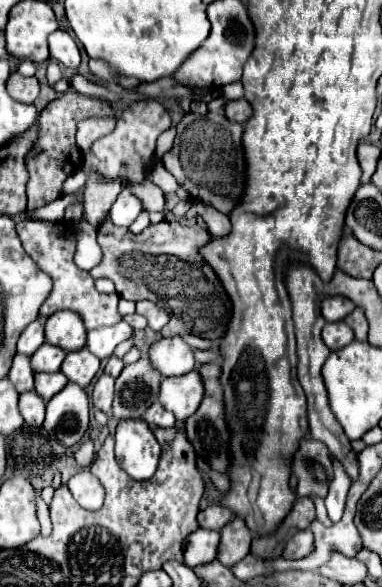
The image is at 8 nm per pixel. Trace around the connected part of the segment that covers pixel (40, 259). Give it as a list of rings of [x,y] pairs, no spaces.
[[[24,219],[16,225],[16,233],[22,241],[24,251],[34,259],[34,263],[52,277],[54,287],[48,299],[40,307],[42,317],[50,317],[52,313],[60,309],[72,309],[76,311],[82,319],[86,329],[96,329],[96,327],[108,327],[116,325],[122,321],[122,315],[118,313],[118,295],[102,295],[94,287],[94,279],[88,271],[82,271],[74,265],[74,251],[76,251],[76,235],[74,227],[66,221],[62,223],[50,223],[50,221],[40,221],[40,219]]]

